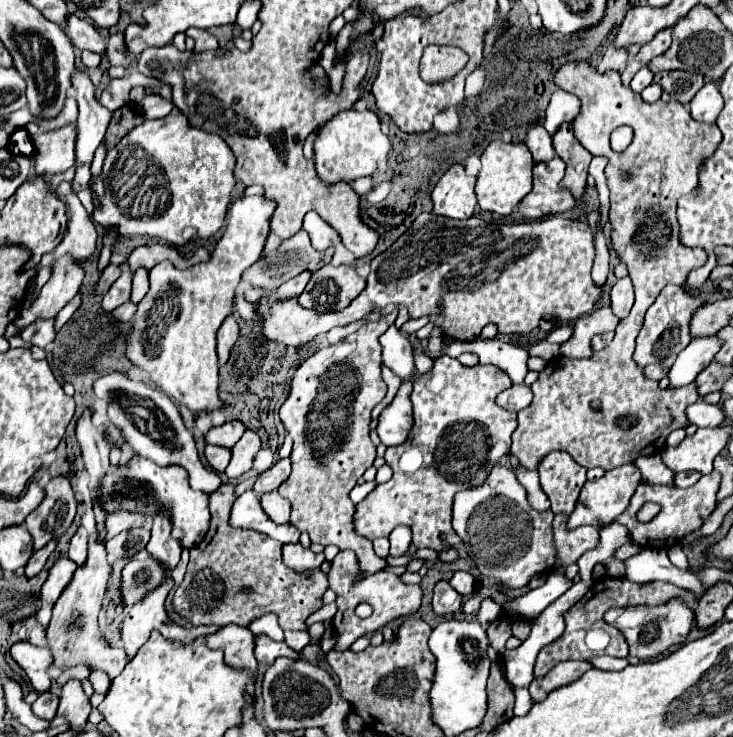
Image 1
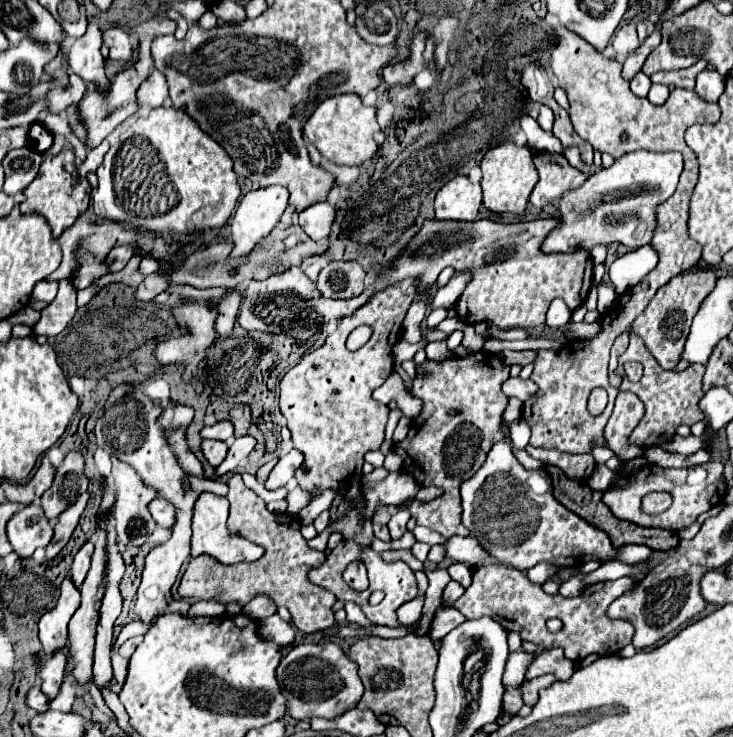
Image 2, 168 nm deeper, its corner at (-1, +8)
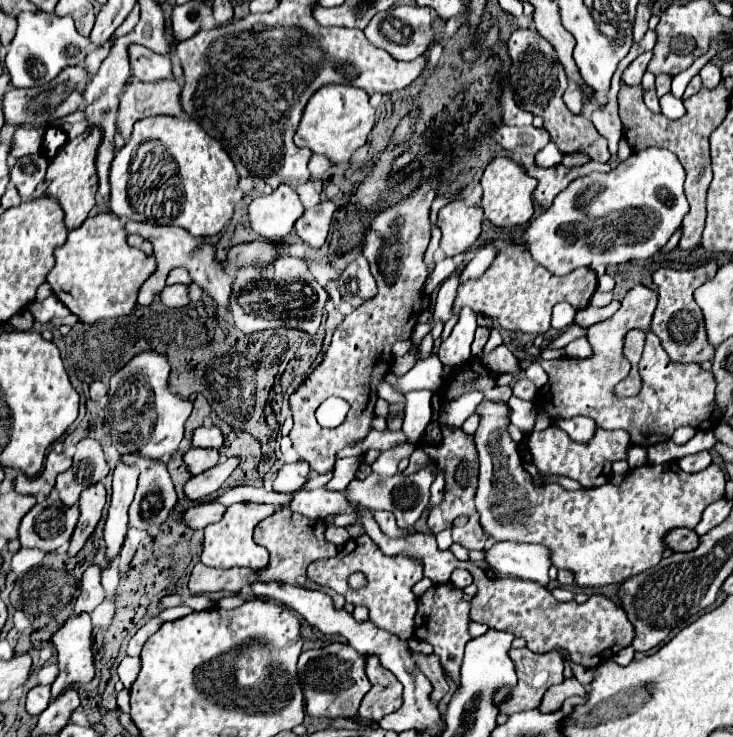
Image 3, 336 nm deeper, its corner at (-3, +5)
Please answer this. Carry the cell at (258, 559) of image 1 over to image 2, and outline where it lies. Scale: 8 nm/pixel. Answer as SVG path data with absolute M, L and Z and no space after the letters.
M235 474L227 480L229 494L227 500L231 504L229 514L229 530L239 532L241 536L247 536L255 544L265 548L265 554L257 562L241 562L233 566L217 564L217 560L209 560L209 556L191 558L183 580L179 584L179 596L181 598L193 598L193 600L209 600L217 598L223 604L239 602L247 604L257 594L273 596L277 606L285 606L291 614L291 620L297 630L301 632L317 632L317 630L329 630L335 626L333 618L333 604L337 598L329 590L321 590L315 584L309 584L307 572L313 566L321 566L325 562L325 552L313 550L307 540L301 536L301 522L299 516L289 514L271 514L265 508L265 502L245 484L241 482L241 476Z

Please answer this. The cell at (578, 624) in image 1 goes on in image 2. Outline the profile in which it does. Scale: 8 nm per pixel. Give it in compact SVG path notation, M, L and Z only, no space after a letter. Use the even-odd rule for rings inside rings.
M489 564L473 570L471 586L451 606L457 608L467 618L493 616L507 630L517 630L523 640L543 648L561 646L569 660L581 662L589 654L599 654L599 656L617 654L623 646L632 643L634 635L632 624L627 620L609 618L607 608L615 598L619 598L623 592L631 590L633 586L635 582L631 578L619 578L619 580L591 584L577 598L563 598L559 594L549 596L541 590L539 584L531 582L521 570L507 568L503 564ZM549 618L559 618L563 622L563 628L557 634L547 632L545 622Z

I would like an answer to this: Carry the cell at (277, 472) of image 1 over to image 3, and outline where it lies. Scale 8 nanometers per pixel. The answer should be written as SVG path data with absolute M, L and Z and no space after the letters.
M297 461L291 465L283 465L277 471L277 477L273 481L273 489L281 491L281 493L291 493L303 487L305 479L309 473L309 463L307 461Z

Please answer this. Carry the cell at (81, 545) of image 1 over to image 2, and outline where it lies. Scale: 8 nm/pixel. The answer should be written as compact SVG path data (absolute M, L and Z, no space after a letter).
M87 542L77 554L75 554L75 560L73 560L73 566L71 566L71 582L81 588L87 572L89 572L89 564L91 564L91 556L93 556L93 544Z

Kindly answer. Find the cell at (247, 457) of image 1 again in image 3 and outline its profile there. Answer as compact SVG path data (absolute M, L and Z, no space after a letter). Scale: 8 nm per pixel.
M229 457L223 463L217 463L213 469L207 469L201 475L191 477L185 485L185 495L191 501L201 501L207 495L213 495L225 483L225 479L235 471L239 463L241 463L239 457Z

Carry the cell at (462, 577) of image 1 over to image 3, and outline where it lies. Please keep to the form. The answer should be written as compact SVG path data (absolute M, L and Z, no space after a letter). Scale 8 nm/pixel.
M455 569L453 575L451 575L451 581L453 581L455 587L463 589L463 587L467 587L467 585L473 583L473 577L471 577L471 573L465 571L465 569Z

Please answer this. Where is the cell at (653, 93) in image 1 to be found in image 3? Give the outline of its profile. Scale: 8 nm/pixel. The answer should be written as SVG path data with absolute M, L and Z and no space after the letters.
M671 93L663 95L663 97L659 99L659 105L661 105L661 113L663 113L667 119L679 119L679 117L683 117L683 113L685 113L683 101L681 101L681 99L675 99Z

